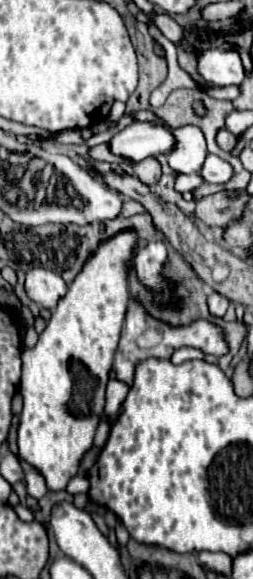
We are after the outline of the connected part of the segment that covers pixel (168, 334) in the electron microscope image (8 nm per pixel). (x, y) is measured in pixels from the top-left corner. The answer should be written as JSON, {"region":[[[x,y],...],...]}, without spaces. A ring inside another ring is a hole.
{"region":[[[130,298],[128,304],[128,312],[126,312],[126,322],[124,322],[124,332],[120,336],[120,344],[116,350],[116,360],[114,360],[114,370],[116,370],[116,378],[120,382],[126,382],[128,386],[132,386],[134,382],[134,370],[136,364],[146,360],[146,358],[158,358],[158,360],[166,360],[172,356],[172,352],[176,348],[182,346],[192,346],[202,350],[204,354],[214,354],[214,356],[224,356],[228,354],[228,342],[224,340],[224,330],[208,320],[194,320],[188,326],[170,326],[154,316],[150,316],[144,306],[136,300]]]}

